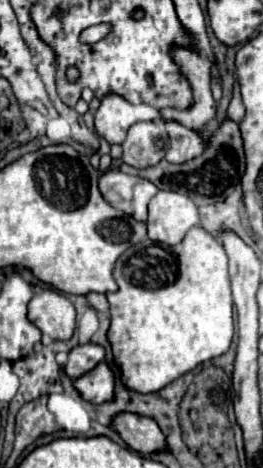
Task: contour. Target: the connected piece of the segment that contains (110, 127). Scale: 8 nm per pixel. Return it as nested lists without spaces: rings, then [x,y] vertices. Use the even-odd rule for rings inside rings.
[[[106,96],[100,102],[100,108],[94,116],[94,128],[100,138],[108,144],[122,144],[128,128],[134,122],[156,120],[160,118],[158,110],[148,104],[130,104],[122,96]]]

